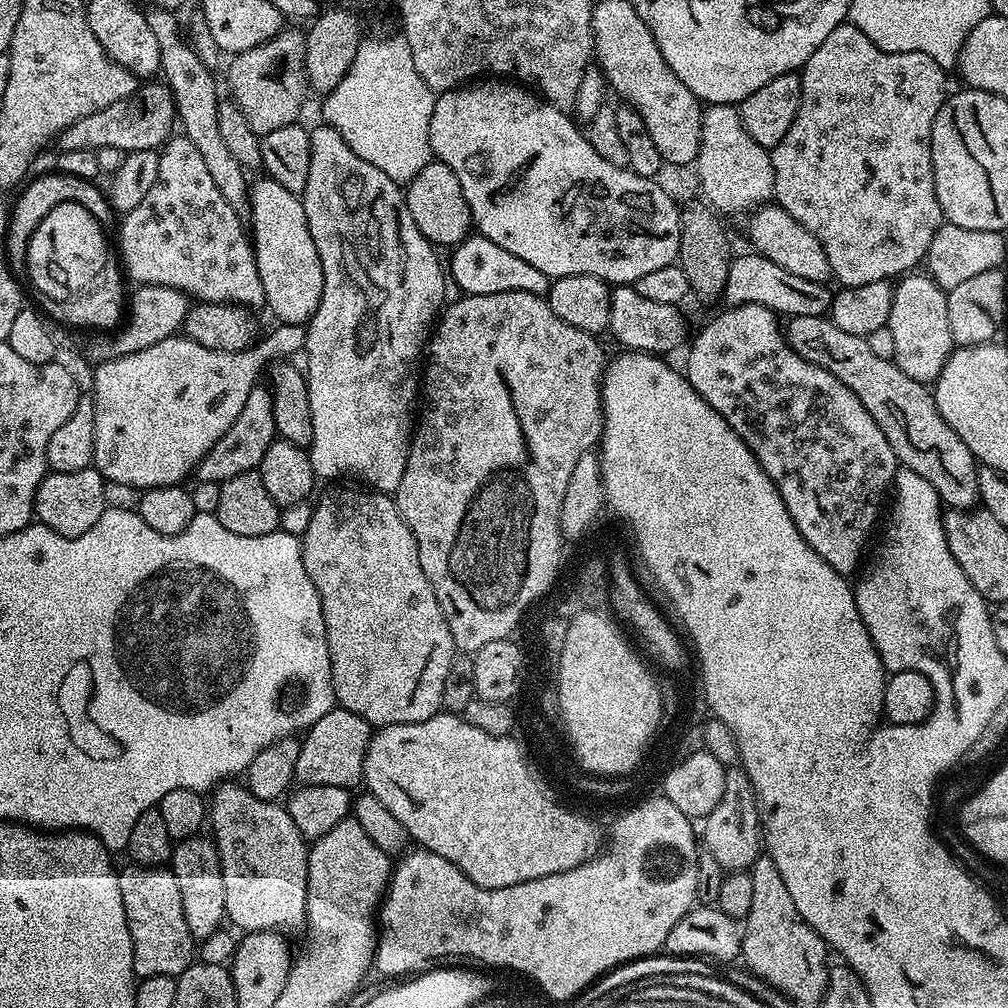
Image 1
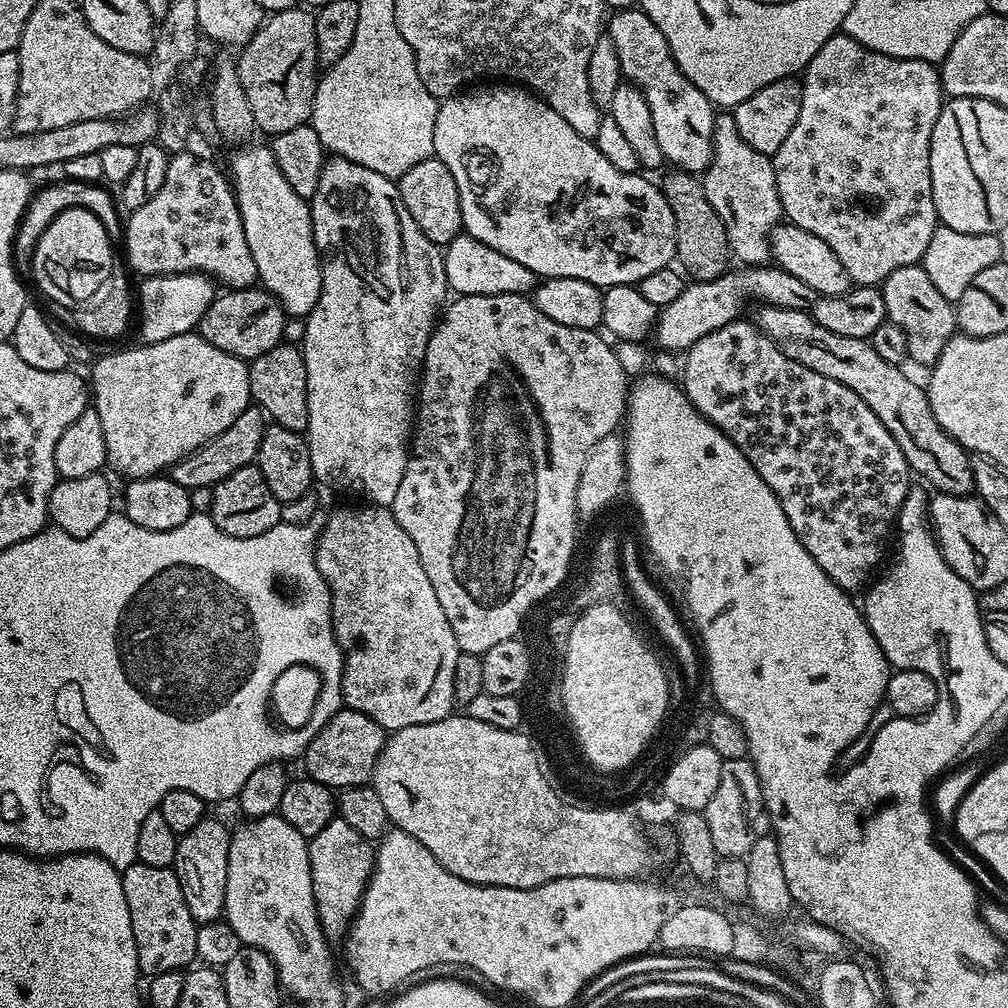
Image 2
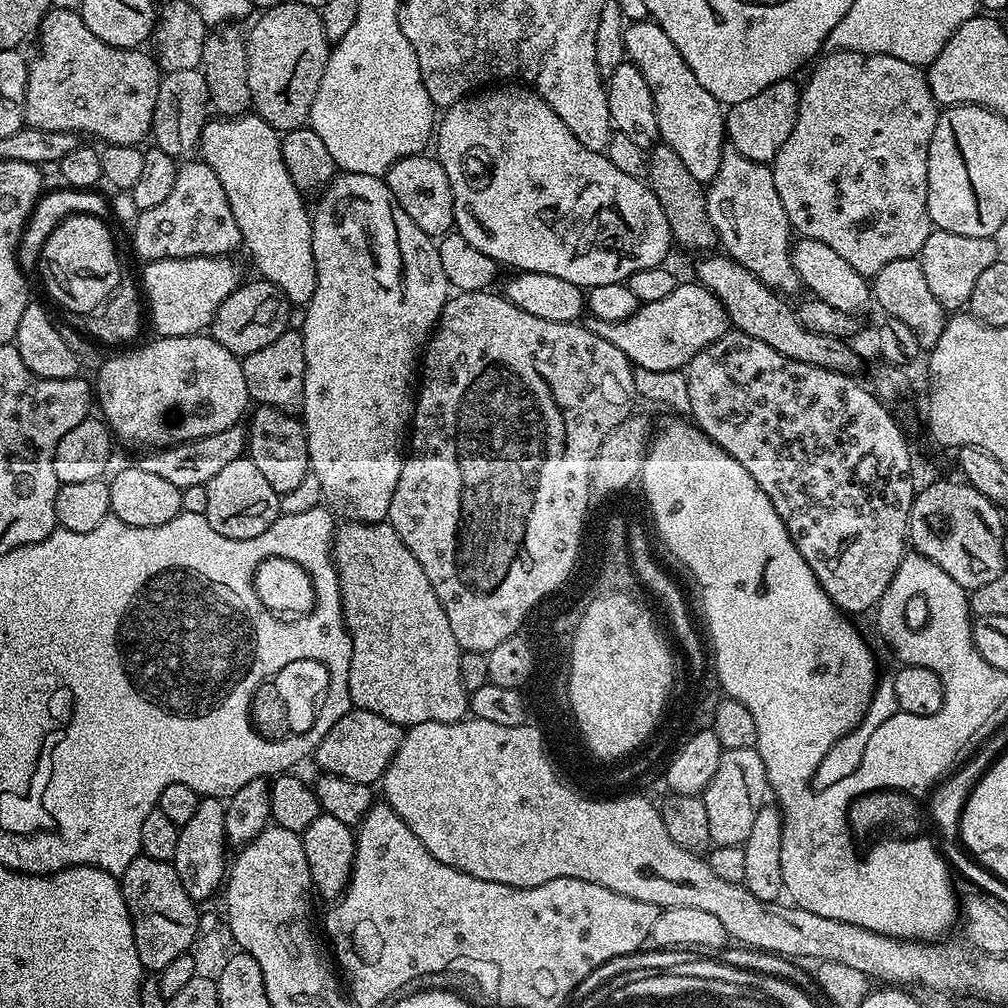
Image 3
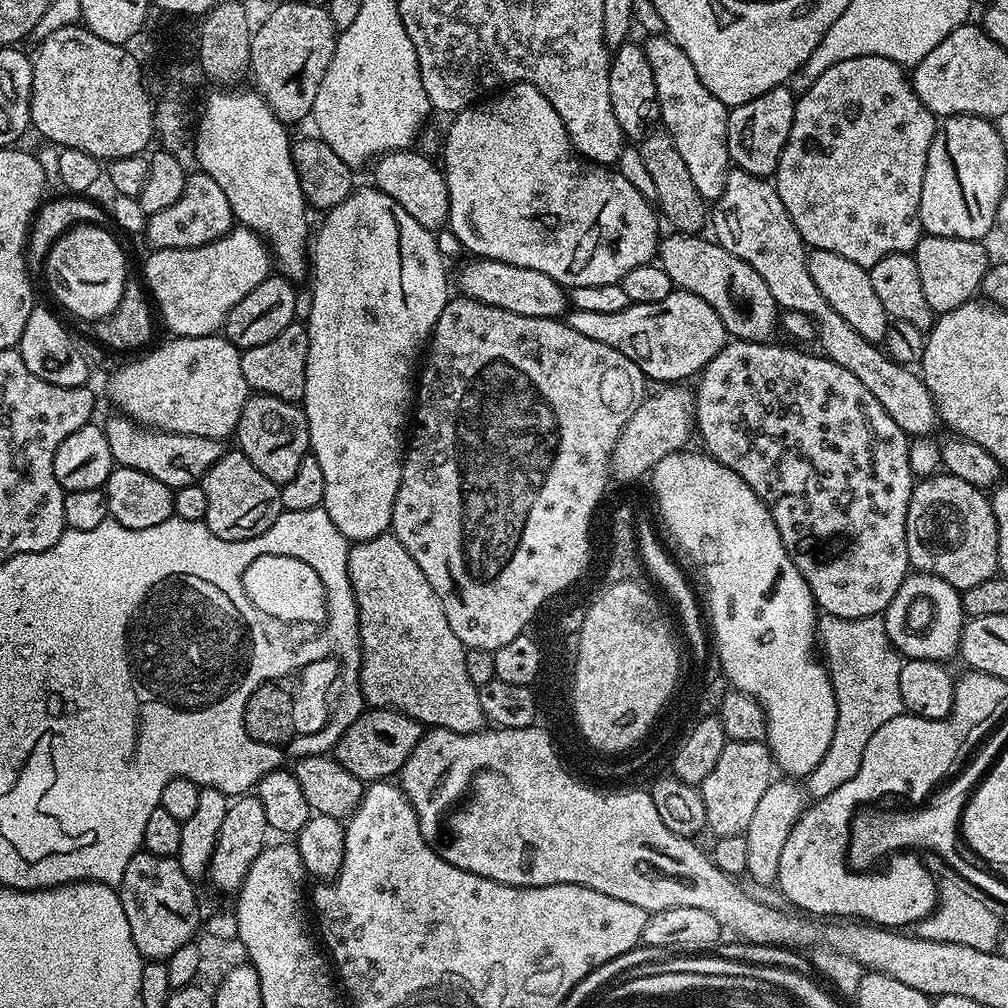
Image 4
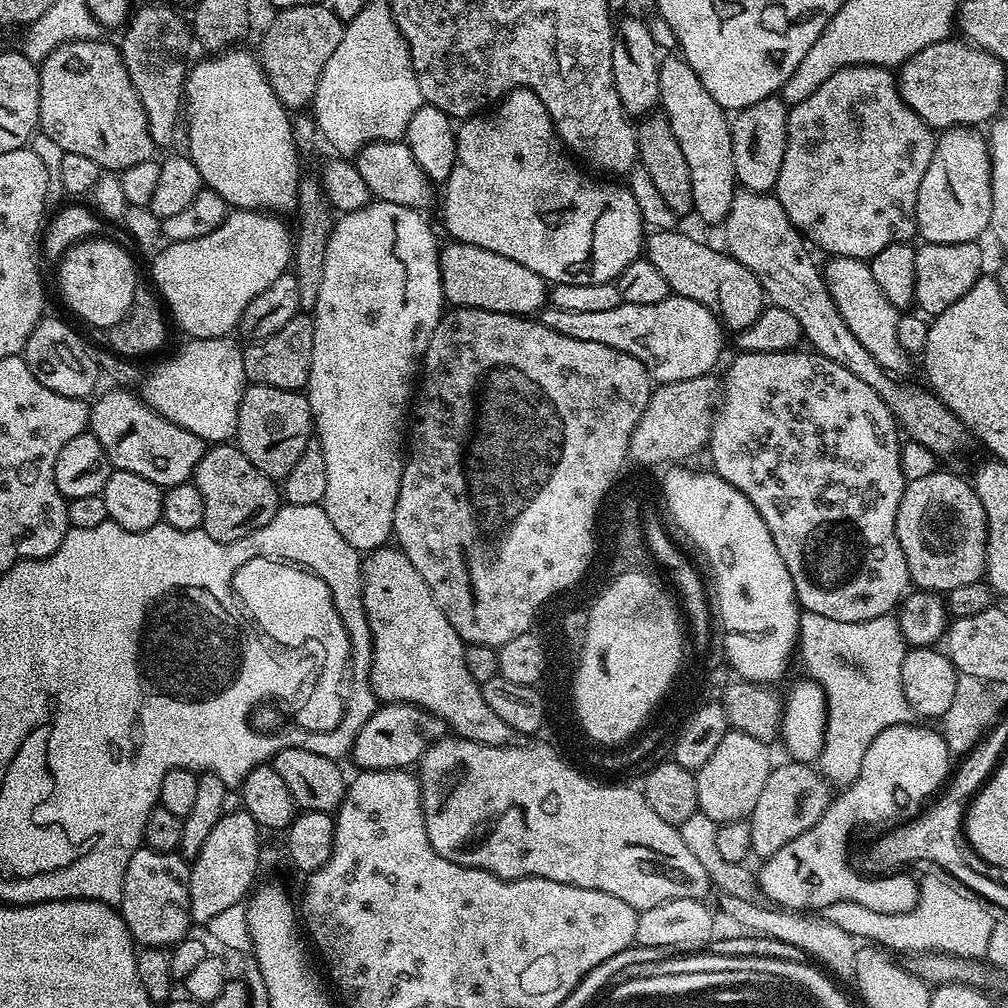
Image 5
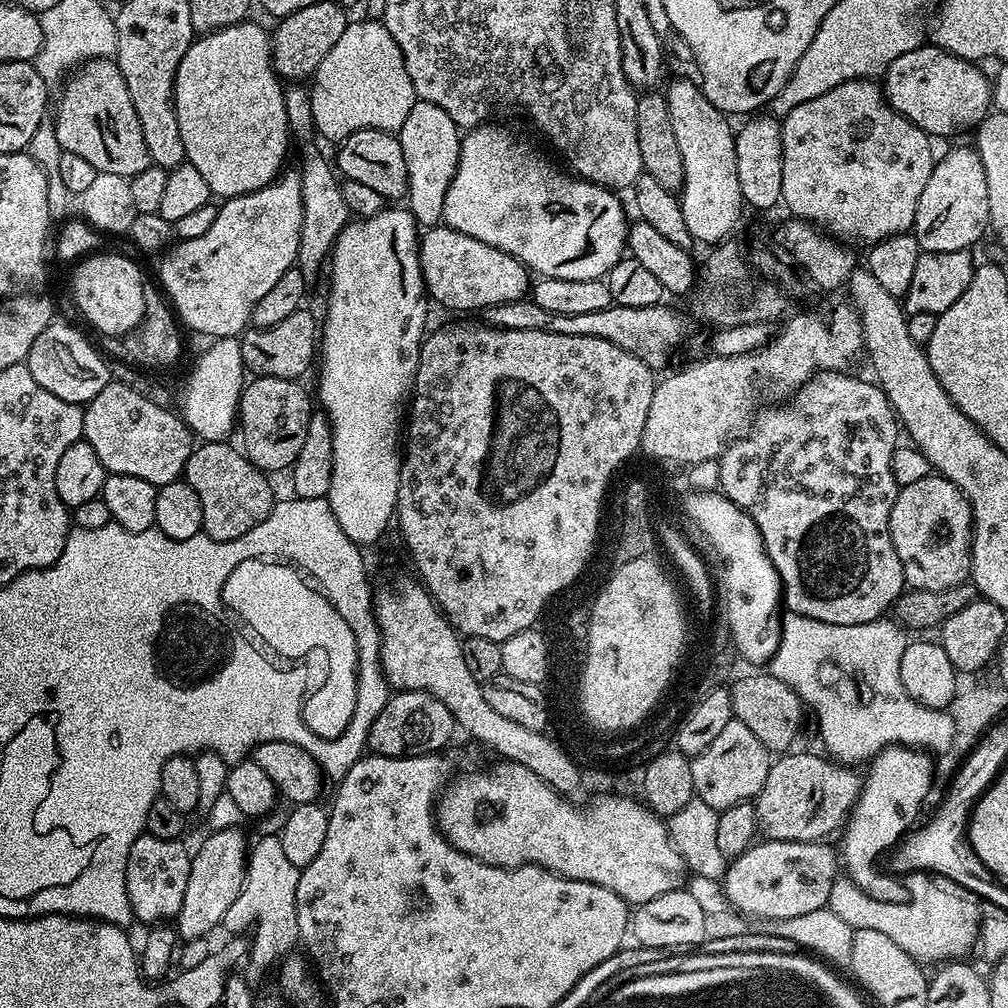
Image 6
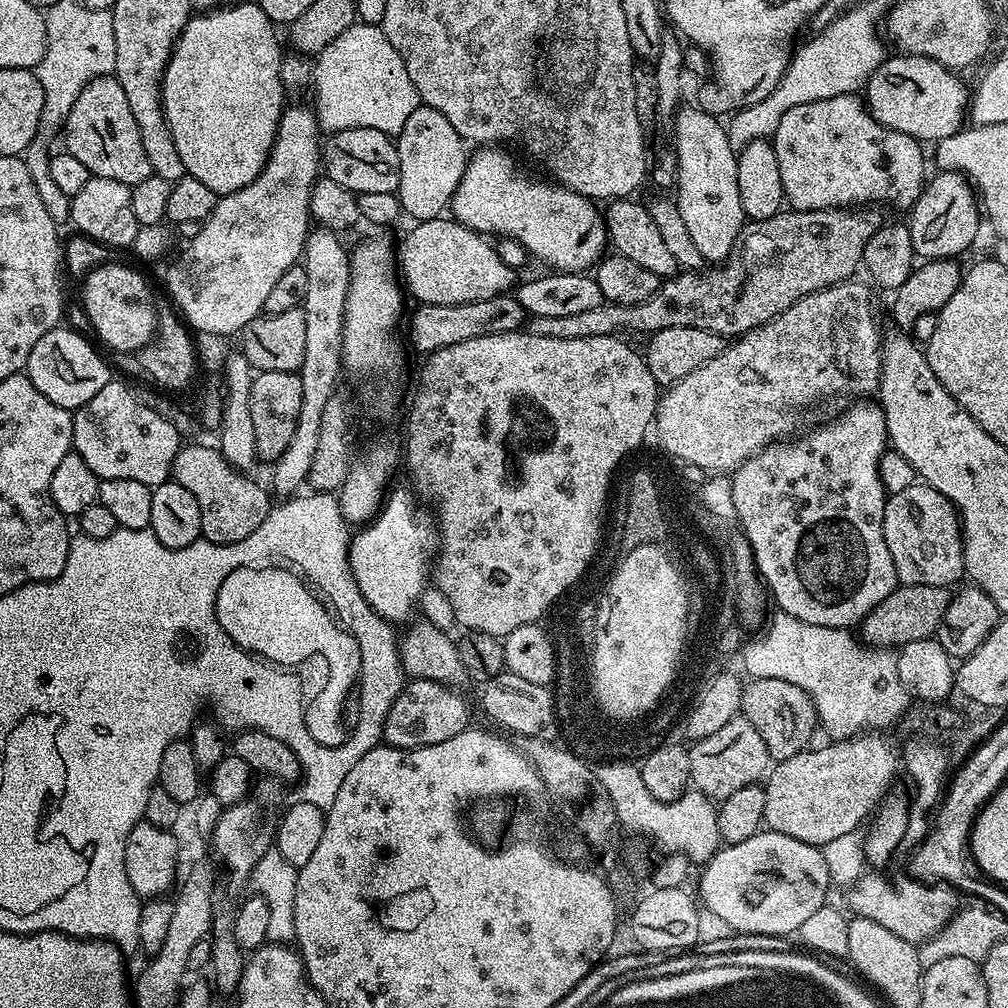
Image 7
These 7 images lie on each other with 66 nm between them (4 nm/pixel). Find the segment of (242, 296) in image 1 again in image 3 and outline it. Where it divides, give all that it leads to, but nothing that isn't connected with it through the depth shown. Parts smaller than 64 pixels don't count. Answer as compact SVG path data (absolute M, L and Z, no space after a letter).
M200 158L184 163L177 167L174 187L165 201L158 206L150 206L150 210L135 217L132 248L141 256L141 261L228 256L236 247L241 247L238 222L234 222L234 210L230 210L230 202L226 202L226 190L222 190L218 174L214 174L214 170L210 170L210 166Z

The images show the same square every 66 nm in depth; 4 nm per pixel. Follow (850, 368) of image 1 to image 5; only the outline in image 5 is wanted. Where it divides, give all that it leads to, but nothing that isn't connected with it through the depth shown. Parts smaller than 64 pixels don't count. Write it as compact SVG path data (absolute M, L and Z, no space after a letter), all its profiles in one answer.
M656 230L646 240L646 259L657 268L662 278L666 278L669 293L694 298L694 302L702 302L713 314L720 317L721 325L733 333L741 332L743 328L750 326L763 314L766 307L764 288L756 275L746 270L746 266L742 266L742 262L738 262L731 254L725 254L723 251L720 253L718 249L711 248L700 240L691 240L686 233L680 231Z

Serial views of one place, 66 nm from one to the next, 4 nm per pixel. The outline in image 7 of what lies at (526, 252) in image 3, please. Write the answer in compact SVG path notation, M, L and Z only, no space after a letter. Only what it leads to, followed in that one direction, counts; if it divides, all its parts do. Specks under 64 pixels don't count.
M484 146L467 157L465 173L450 203L456 223L481 234L497 232L497 237L517 240L532 260L549 264L549 269L558 272L591 269L610 244L606 216L601 209L600 212L596 209L599 208L597 201L563 184L547 179L531 180L504 150L500 146Z

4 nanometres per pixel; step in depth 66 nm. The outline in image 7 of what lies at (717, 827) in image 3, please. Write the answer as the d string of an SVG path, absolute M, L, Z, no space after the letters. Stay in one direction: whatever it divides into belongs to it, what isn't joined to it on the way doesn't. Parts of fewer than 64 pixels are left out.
M738 715L726 726L714 730L714 734L706 734L706 738L695 741L688 748L690 758L691 787L701 792L713 802L730 798L742 786L750 786L765 779L770 768L770 757L766 750L766 742L762 742L758 730L750 726L744 716Z

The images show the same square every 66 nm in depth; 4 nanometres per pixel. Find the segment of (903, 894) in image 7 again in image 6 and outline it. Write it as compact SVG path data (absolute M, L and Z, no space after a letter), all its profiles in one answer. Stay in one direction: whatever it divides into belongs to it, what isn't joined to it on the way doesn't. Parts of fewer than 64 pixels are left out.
M915 873L912 880L914 885L909 885L907 900L888 903L868 893L849 877L837 877L826 897L826 906L853 931L879 931L918 962L941 963L971 953L980 933L982 908L979 901L965 887L944 875Z

